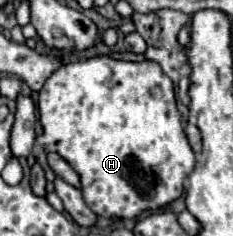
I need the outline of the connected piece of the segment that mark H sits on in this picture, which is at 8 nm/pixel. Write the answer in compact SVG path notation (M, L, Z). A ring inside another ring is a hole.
M93 56L93 58L87 58L87 60L65 64L65 66L57 68L57 72L53 72L53 76L45 82L43 90L39 92L37 108L39 108L39 120L41 120L41 126L43 126L43 134L37 136L37 144L45 152L57 152L79 174L83 198L85 198L87 206L97 216L103 216L103 218L137 218L143 212L157 212L161 208L165 208L167 204L171 204L173 200L177 200L183 194L183 182L195 166L195 154L193 154L193 150L187 142L185 130L183 130L183 118L181 118L181 112L177 110L173 82L169 80L169 76L165 76L161 72L161 68L157 64L153 64L149 60L125 62L125 60L115 60L111 56Z

